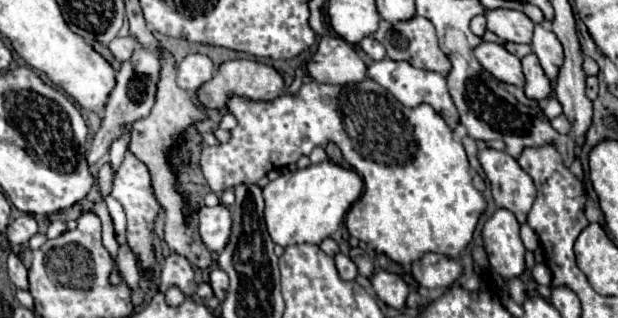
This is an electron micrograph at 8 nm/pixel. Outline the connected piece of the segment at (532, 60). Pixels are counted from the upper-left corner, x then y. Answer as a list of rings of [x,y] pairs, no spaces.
[[[528,54],[522,58],[522,70],[524,70],[524,76],[526,76],[526,96],[528,98],[534,98],[534,100],[544,100],[550,96],[552,92],[552,86],[550,86],[550,80],[546,78],[536,54]]]

